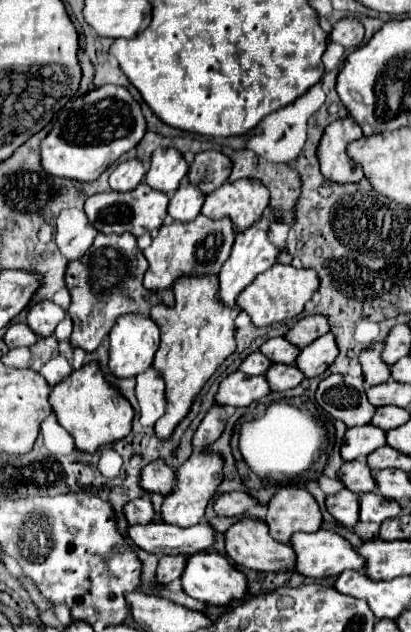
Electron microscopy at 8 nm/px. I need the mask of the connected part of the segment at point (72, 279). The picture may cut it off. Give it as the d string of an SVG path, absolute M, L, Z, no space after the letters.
M98 234L94 244L80 260L68 262L66 286L72 296L68 314L74 322L70 344L74 348L82 348L84 352L94 352L122 314L134 312L146 316L150 308L156 304L174 306L172 290L150 292L142 286L142 278L146 270L148 270L148 262L136 244L136 238L130 234L122 234L122 236Z

